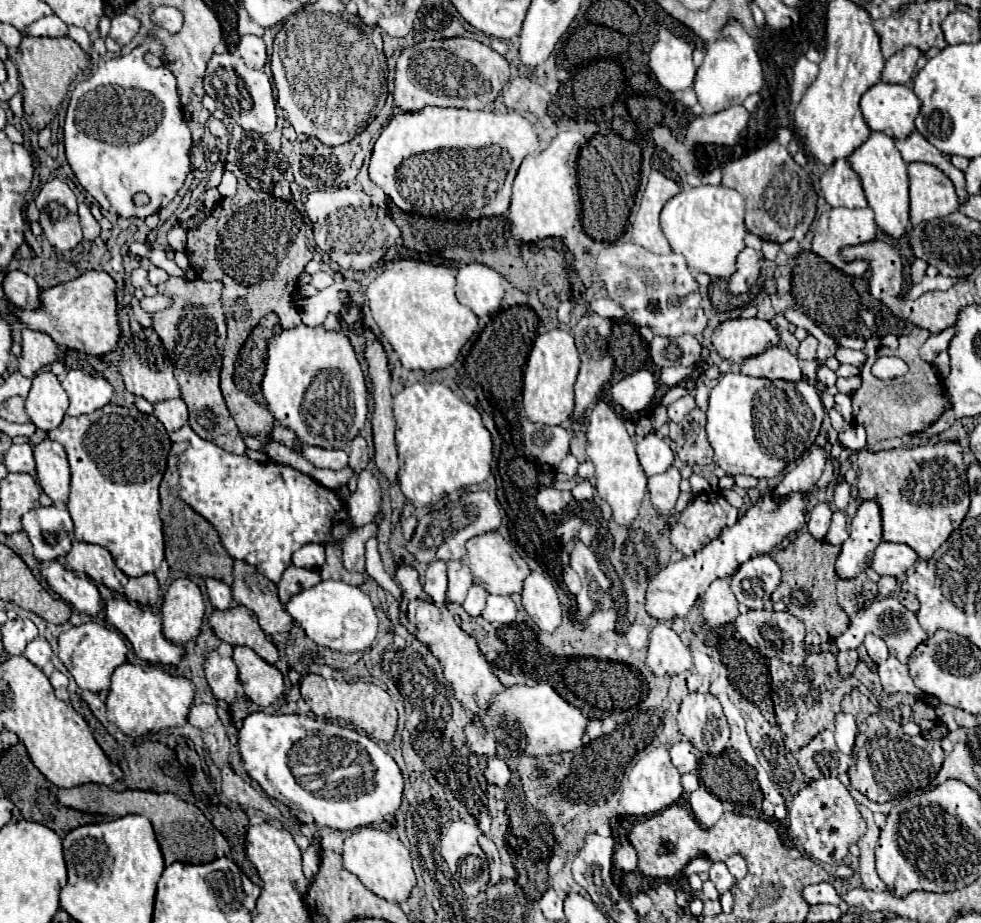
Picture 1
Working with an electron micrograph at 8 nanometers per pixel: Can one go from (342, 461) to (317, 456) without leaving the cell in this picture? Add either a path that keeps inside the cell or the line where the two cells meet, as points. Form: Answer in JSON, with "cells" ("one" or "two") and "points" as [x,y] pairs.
{"cells":"one","points":[[330,457]]}

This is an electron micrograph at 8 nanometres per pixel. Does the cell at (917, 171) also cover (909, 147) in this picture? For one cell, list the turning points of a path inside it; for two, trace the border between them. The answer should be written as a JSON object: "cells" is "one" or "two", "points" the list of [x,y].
{"cells":"two","points":[[908,164],[912,162],[925,162],[933,164],[936,168],[942,170],[954,183],[959,203]]}

